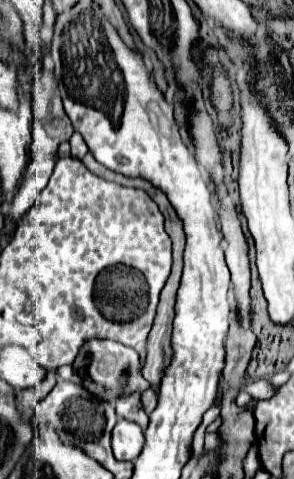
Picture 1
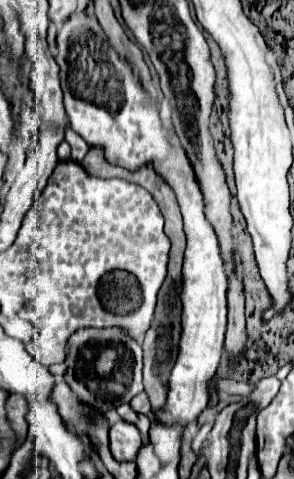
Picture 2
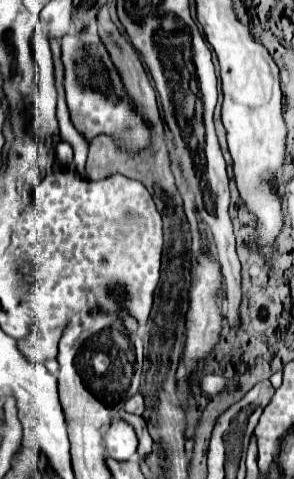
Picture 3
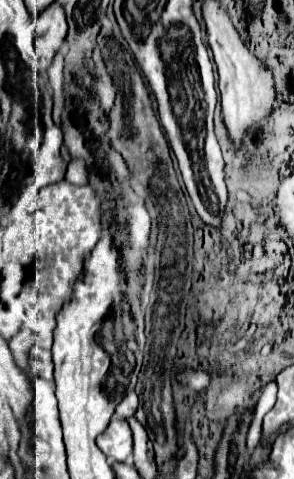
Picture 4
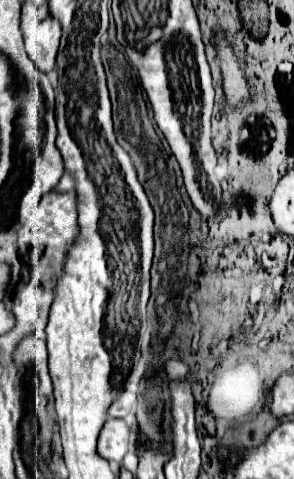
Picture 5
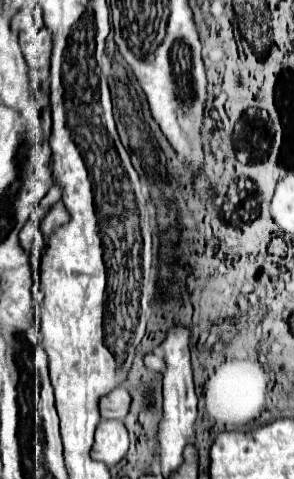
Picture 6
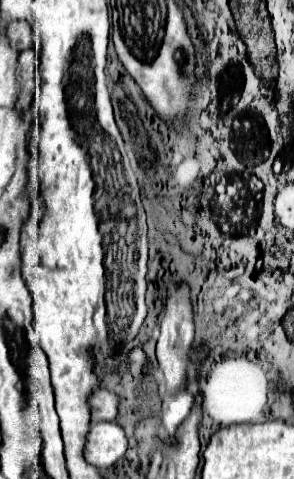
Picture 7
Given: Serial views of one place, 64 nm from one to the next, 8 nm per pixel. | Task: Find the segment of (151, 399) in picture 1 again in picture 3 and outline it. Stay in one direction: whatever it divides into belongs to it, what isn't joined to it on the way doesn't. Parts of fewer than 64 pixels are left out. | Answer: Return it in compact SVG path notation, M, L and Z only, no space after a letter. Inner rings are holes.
M134 394L132 398L128 398L122 410L124 412L130 412L130 414L142 414L144 412L144 400L142 400L142 396L140 394Z

